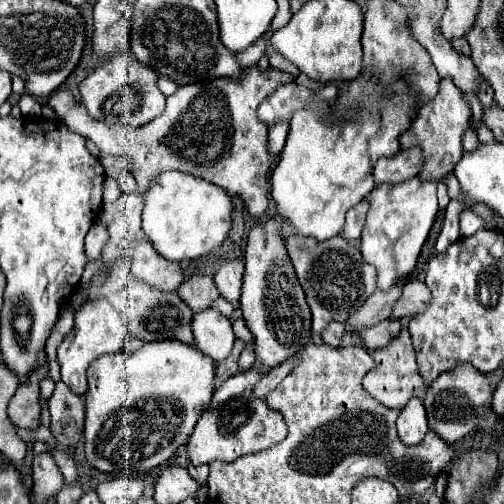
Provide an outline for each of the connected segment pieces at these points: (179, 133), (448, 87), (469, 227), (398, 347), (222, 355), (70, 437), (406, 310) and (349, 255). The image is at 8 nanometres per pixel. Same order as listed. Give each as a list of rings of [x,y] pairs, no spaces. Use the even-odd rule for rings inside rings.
[[[256,65],[246,69],[246,81],[230,81],[218,79],[208,81],[206,85],[184,85],[178,87],[174,95],[166,99],[166,109],[162,117],[150,121],[150,125],[130,127],[130,125],[114,125],[106,127],[100,121],[88,117],[86,109],[74,99],[70,91],[58,91],[46,103],[58,113],[60,121],[64,121],[74,133],[82,137],[90,137],[104,155],[126,155],[134,161],[134,179],[138,191],[146,191],[152,177],[164,171],[184,171],[196,177],[202,177],[230,195],[240,197],[250,213],[258,213],[258,217],[268,209],[268,171],[278,163],[268,151],[268,129],[258,121],[256,109],[258,105],[276,91],[278,85],[294,81],[290,75],[280,73],[276,69],[260,71]],[[216,145],[222,145],[220,149]],[[190,151],[198,151],[192,155]],[[200,155],[216,155],[218,159],[208,161]]]
[[[442,79],[438,95],[420,105],[418,113],[412,121],[412,125],[400,135],[400,149],[410,149],[410,147],[420,147],[424,161],[418,177],[422,181],[442,181],[448,173],[454,171],[454,165],[462,157],[462,133],[470,125],[470,105],[462,99],[460,89],[450,81]]]
[[[466,209],[466,213],[462,213],[462,217],[460,217],[460,237],[474,235],[482,227],[484,227],[484,223],[478,221],[478,217],[470,209]]]
[[[406,325],[402,327],[402,333],[388,347],[376,349],[372,357],[374,357],[374,367],[366,373],[362,385],[378,403],[382,403],[386,407],[394,407],[394,409],[404,409],[404,405],[412,397],[420,397],[420,399],[424,397],[426,383],[424,383],[422,375],[418,373],[416,351],[412,347],[412,339],[410,339]]]
[[[214,307],[194,313],[192,333],[194,333],[194,345],[202,353],[210,355],[214,361],[226,359],[230,355],[234,339],[236,339],[232,333],[230,319],[224,317]]]
[[[58,381],[48,409],[52,415],[50,431],[56,441],[62,445],[76,445],[84,433],[84,397],[72,393],[62,381]]]
[[[410,281],[404,285],[400,299],[394,303],[390,319],[402,319],[406,315],[412,317],[416,313],[422,313],[428,301],[430,301],[430,291],[426,289],[426,285],[422,281]]]
[[[284,237],[288,257],[296,269],[298,281],[306,293],[306,301],[312,311],[312,329],[320,333],[330,321],[344,323],[358,311],[362,301],[376,289],[376,273],[372,265],[362,261],[362,255],[344,237],[318,243],[310,237]]]

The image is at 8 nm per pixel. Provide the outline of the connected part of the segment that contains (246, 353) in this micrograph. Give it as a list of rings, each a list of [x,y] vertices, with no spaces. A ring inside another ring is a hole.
[[[250,345],[242,351],[242,355],[238,359],[238,365],[240,365],[240,371],[248,371],[248,369],[252,369],[256,365],[256,357],[254,357],[254,351],[252,351]]]

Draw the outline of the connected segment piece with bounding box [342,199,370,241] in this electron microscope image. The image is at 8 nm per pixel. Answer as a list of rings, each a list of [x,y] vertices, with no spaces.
[[[360,201],[354,209],[350,209],[350,213],[346,215],[346,225],[344,225],[344,231],[342,235],[348,239],[348,241],[356,241],[360,239],[360,231],[366,223],[366,213],[368,213],[368,201]]]

